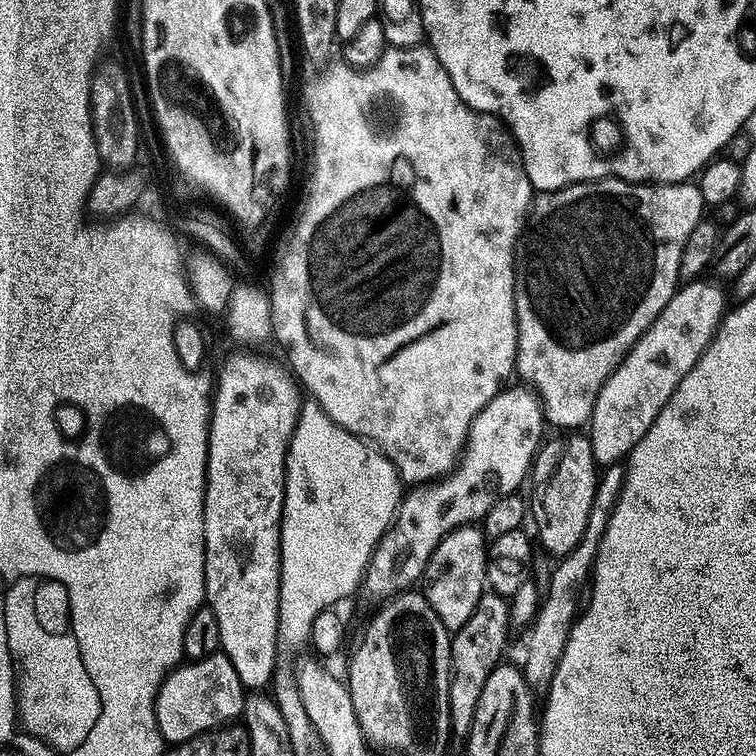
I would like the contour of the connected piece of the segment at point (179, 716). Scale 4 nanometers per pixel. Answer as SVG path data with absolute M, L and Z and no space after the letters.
M212 653L187 664L173 669L156 696L156 721L170 744L184 743L202 732L213 731L233 721L230 719L237 719L244 711L244 685L227 655Z

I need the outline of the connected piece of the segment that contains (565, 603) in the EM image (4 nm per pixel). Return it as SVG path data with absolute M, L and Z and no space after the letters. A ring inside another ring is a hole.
M581 540L578 546L569 556L563 557L560 564L552 572L548 580L548 592L543 593L540 601L540 608L536 612L536 619L530 625L528 636L528 652L533 656L532 668L536 672L551 673L554 668L553 662L559 660L562 650L568 641L568 635L578 615L578 604L576 608L576 591L589 583L592 575L592 566L596 562L595 547L588 545ZM532 632L532 633L531 633ZM548 659L550 659L548 661Z

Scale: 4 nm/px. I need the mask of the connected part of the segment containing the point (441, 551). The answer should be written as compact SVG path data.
M465 526L446 534L446 538L442 538L442 542L428 559L422 577L422 591L445 628L455 630L466 626L466 622L474 614L480 597L486 591L488 554L483 531L476 526Z

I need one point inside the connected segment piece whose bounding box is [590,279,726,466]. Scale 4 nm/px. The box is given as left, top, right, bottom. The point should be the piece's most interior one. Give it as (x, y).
(633, 396)

